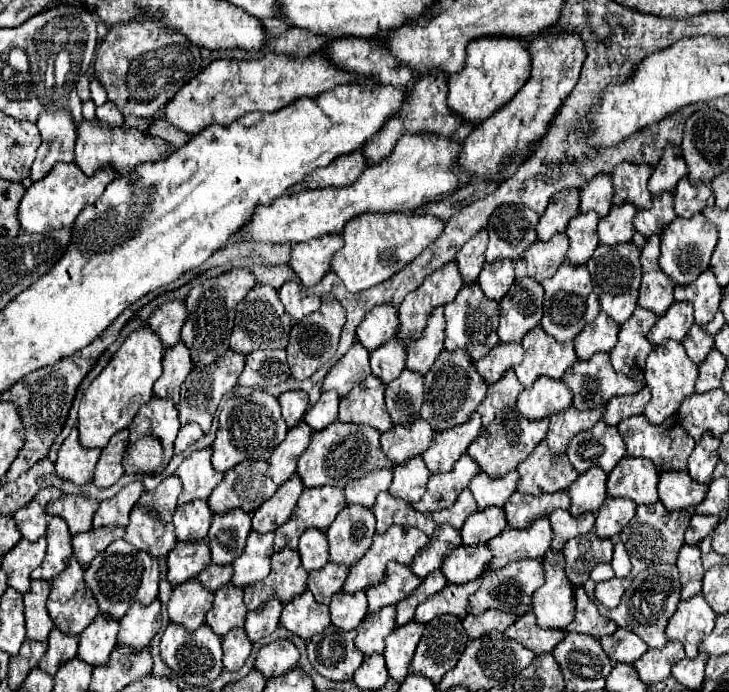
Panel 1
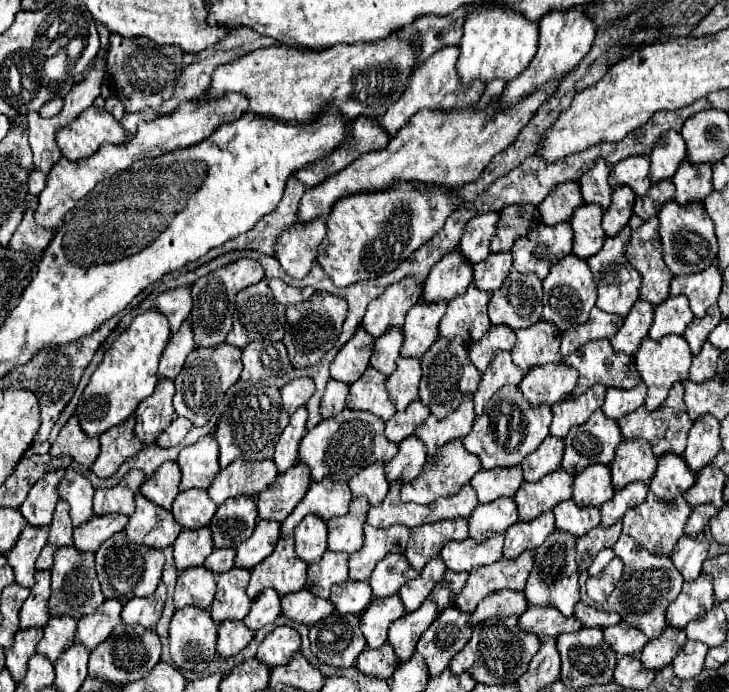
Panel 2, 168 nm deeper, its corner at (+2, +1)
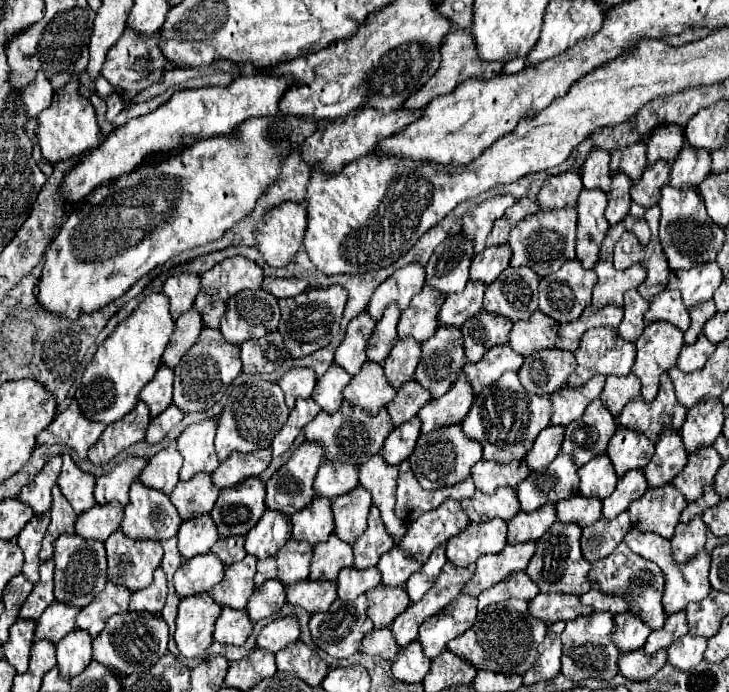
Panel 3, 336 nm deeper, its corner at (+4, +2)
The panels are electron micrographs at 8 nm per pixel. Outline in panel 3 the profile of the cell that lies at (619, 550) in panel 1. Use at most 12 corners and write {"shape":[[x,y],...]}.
{"shape":[[621,542],[591,562],[593,590],[625,598],[651,630],[665,624],[663,570]]}

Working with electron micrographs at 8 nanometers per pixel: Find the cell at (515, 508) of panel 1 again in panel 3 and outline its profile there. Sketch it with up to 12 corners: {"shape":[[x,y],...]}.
{"shape":[[559,452],[517,486],[523,512],[579,492],[573,458]]}

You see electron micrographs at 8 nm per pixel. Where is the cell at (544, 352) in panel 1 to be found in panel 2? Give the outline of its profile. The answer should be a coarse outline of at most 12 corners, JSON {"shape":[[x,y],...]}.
{"shape":[[539,319],[517,329],[511,349],[523,371],[561,363],[561,331]]}

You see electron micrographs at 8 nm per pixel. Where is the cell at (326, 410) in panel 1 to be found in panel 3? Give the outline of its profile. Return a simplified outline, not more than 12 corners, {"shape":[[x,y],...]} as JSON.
{"shape":[[333,364],[311,398],[325,410],[341,408],[351,376]]}

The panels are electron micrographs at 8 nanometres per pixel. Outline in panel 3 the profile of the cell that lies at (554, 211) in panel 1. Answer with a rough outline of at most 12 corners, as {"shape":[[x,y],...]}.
{"shape":[[577,172],[547,178],[537,194],[541,210],[575,208]]}

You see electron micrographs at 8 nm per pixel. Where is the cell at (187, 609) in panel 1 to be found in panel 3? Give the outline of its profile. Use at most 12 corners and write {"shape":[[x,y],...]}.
{"shape":[[211,552],[183,562],[177,596],[209,592],[225,566]]}

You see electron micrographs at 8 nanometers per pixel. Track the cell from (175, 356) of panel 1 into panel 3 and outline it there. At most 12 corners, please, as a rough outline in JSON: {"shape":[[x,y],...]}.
{"shape":[[197,310],[181,314],[163,352],[175,368],[195,344],[203,322]]}

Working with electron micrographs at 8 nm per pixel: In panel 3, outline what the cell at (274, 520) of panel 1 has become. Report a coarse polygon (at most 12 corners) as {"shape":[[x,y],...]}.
{"shape":[[303,442],[265,484],[269,510],[293,516],[313,500],[323,448]]}

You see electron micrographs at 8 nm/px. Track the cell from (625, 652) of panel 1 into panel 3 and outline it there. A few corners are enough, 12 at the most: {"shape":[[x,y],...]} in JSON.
{"shape":[[627,612],[615,616],[613,642],[639,650],[651,628]]}

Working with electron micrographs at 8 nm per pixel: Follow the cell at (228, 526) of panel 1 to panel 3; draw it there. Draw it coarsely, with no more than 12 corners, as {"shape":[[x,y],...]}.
{"shape":[[247,478],[211,510],[221,538],[245,536],[265,514],[265,484]]}

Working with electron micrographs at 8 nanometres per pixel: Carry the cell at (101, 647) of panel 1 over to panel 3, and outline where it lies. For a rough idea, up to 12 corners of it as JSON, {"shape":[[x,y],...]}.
{"shape":[[117,584],[77,614],[77,628],[93,638],[105,620],[125,612],[131,592]]}

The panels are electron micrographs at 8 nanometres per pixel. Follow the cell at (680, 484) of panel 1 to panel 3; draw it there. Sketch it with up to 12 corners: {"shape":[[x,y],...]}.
{"shape":[[665,430],[645,466],[649,488],[665,486],[685,468],[687,450]]}

